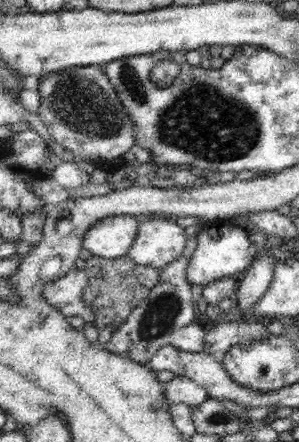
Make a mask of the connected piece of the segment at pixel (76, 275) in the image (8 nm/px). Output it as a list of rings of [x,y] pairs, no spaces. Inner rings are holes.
[[[75,266],[65,276],[57,277],[57,280],[53,280],[51,284],[45,284],[43,296],[65,317],[81,316],[85,322],[93,324],[93,311],[85,304],[82,295],[87,281],[85,269],[79,270]]]

